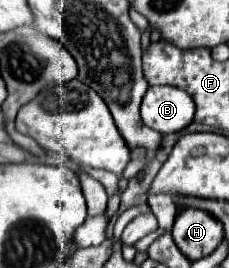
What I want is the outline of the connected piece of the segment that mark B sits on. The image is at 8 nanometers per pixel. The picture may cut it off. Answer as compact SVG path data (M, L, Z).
M149 87L141 103L141 119L161 135L183 131L195 115L195 103L177 87Z

